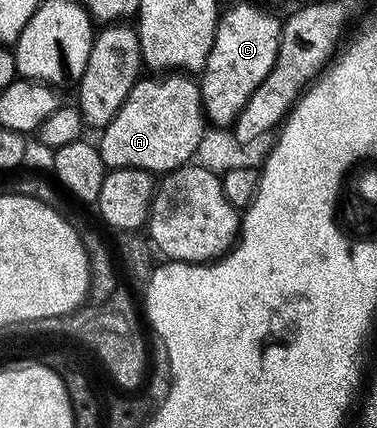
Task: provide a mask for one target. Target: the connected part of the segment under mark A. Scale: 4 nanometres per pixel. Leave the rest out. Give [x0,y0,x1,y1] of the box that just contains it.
[98,74,206,174]

